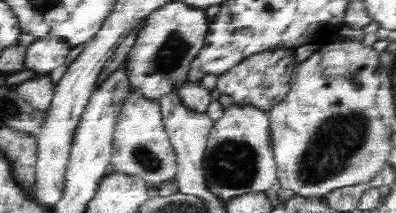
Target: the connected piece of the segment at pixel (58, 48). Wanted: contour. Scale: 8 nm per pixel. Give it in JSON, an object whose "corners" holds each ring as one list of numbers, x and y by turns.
{"corners":[[53,36,36,39,26,51,26,68,39,76,48,75,66,63,72,48]]}

